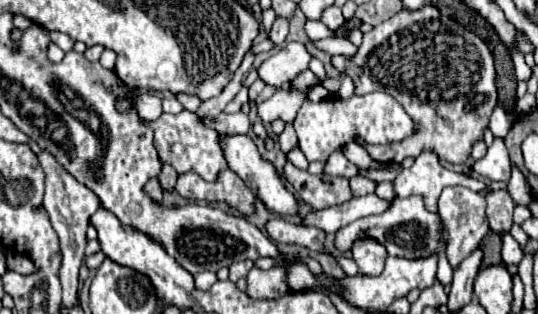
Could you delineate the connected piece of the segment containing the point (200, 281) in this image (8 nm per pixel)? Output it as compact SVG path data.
M203 271L203 273L197 273L197 275L193 275L193 279L195 279L195 287L197 287L197 289L201 289L201 291L209 289L209 287L211 287L211 285L217 281L215 273L211 273L211 271Z

